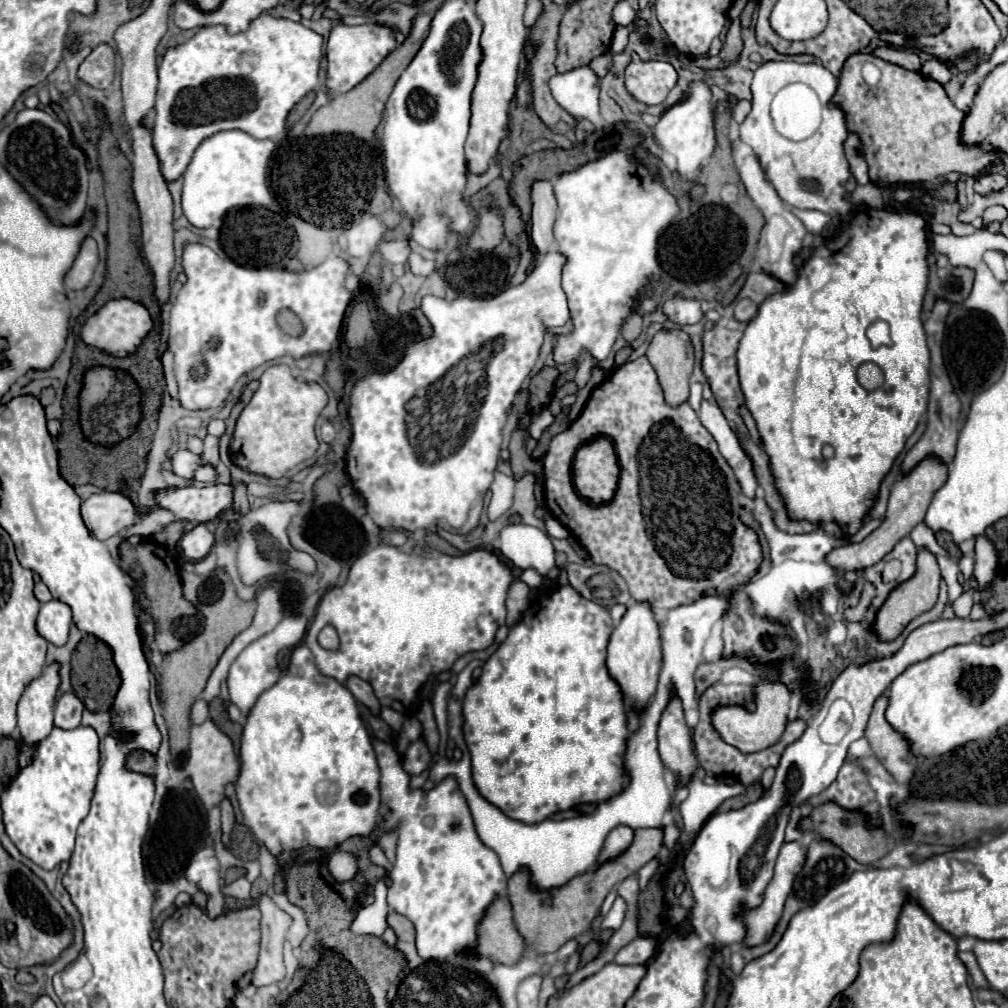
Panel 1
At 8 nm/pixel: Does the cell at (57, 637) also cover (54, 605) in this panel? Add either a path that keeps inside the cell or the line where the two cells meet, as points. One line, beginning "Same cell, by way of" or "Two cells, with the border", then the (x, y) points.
Same cell, by way of (63, 619), (63, 609)

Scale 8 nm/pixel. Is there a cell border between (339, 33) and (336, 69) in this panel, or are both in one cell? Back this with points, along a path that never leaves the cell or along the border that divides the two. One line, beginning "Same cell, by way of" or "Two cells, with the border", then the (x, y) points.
Same cell, by way of (341, 55)

